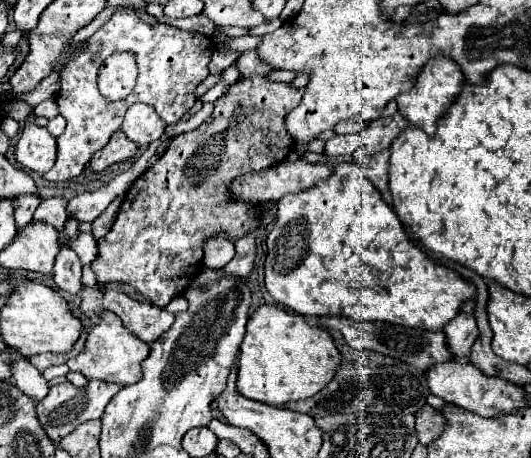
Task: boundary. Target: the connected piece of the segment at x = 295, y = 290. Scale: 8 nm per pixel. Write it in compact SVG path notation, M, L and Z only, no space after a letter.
M353 162L351 164L337 164L331 178L321 180L317 186L313 186L313 188L309 188L305 192L283 196L277 202L277 220L275 220L275 226L273 226L271 234L267 236L265 288L273 296L275 302L287 306L289 310L293 310L293 312L297 312L301 316L347 316L347 318L363 320L363 322L389 322L389 324L399 324L399 326L407 326L407 328L421 328L421 330L443 330L443 326L449 320L453 320L455 314L459 312L461 302L475 296L475 286L473 284L463 280L451 268L437 266L425 252L421 252L409 240L409 236L405 234L405 230L403 230L399 218L395 216L395 212L385 204L385 200L381 198L377 188L367 180L367 176L363 174L363 168L359 164L353 164Z

